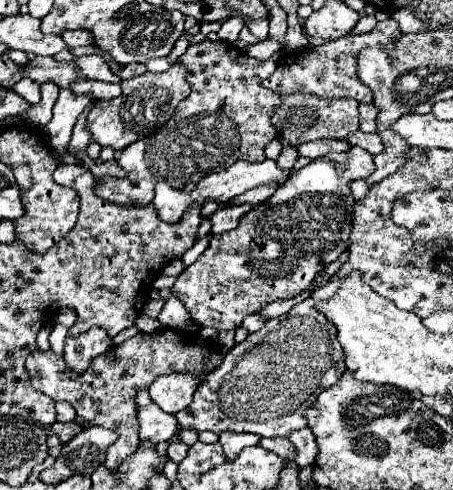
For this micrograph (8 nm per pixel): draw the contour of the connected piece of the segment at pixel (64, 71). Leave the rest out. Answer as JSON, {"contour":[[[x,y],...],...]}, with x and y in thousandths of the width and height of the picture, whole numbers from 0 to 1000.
{"contour":[[[84,114],[49,131],[49,155],[75,163],[79,171],[119,167],[137,180],[150,180],[159,163],[181,163],[181,155],[168,151],[163,131],[137,131],[119,127],[115,114]]]}

